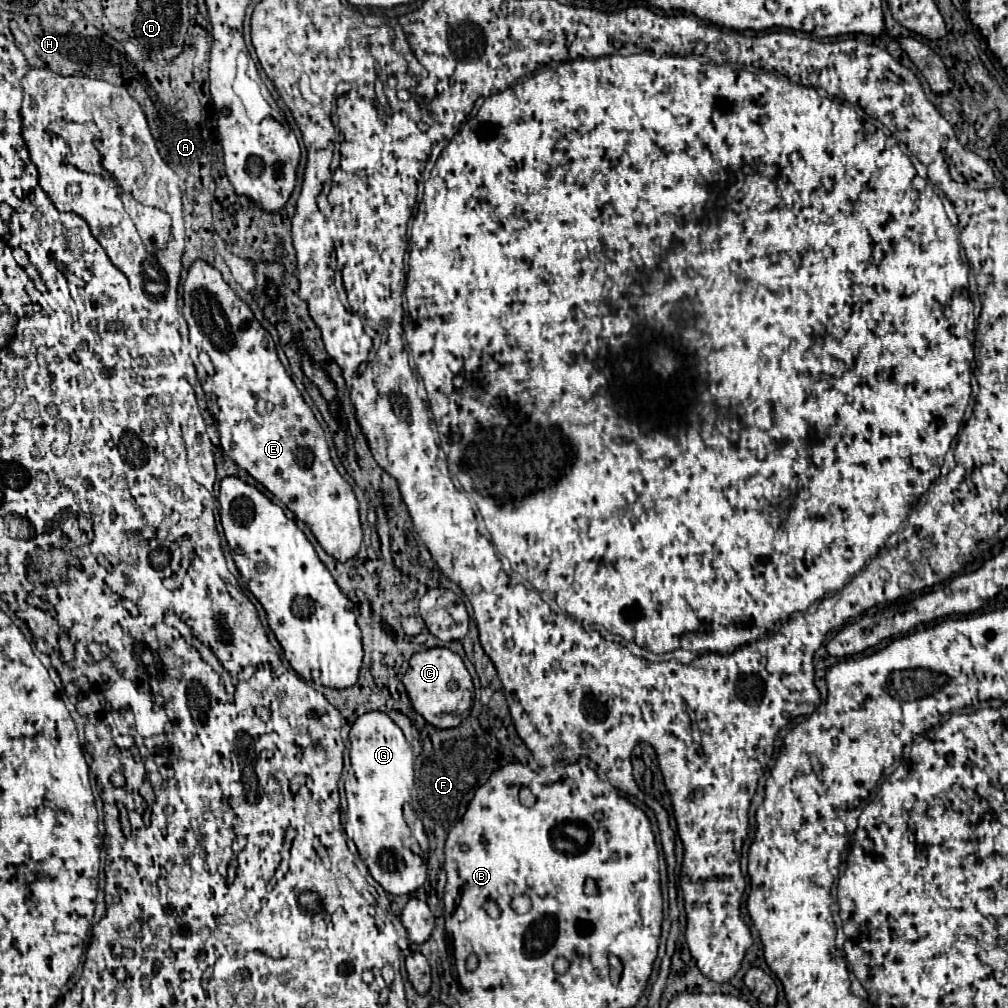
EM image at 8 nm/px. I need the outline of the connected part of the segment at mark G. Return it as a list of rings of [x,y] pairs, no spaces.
[[[371,711],[371,713],[361,715],[361,717],[353,723],[353,727],[351,727],[351,731],[349,731],[349,739],[351,739],[351,747],[349,747],[351,769],[349,769],[349,775],[347,775],[347,781],[345,781],[345,793],[347,793],[347,803],[349,803],[349,807],[347,807],[347,823],[344,825],[347,840],[352,840],[354,844],[357,845],[358,854],[354,855],[358,855],[365,861],[371,877],[373,877],[387,893],[391,893],[391,895],[413,893],[413,891],[417,891],[417,889],[425,883],[425,879],[427,879],[427,853],[429,853],[429,843],[427,843],[427,833],[425,833],[425,829],[423,829],[423,823],[421,823],[417,817],[411,817],[411,813],[409,813],[409,815],[405,813],[405,807],[407,807],[409,801],[411,801],[411,792],[414,788],[413,753],[411,753],[411,747],[409,747],[409,743],[405,741],[403,731],[401,731],[385,713],[379,713],[379,711]]]

